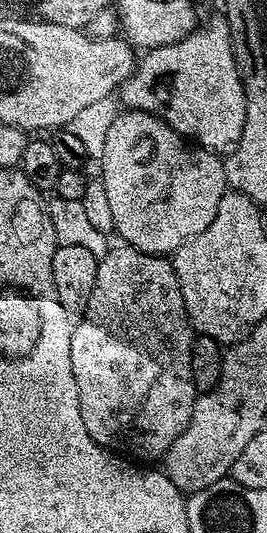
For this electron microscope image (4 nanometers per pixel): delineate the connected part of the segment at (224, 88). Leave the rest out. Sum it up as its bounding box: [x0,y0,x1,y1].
[120,23,246,150]

